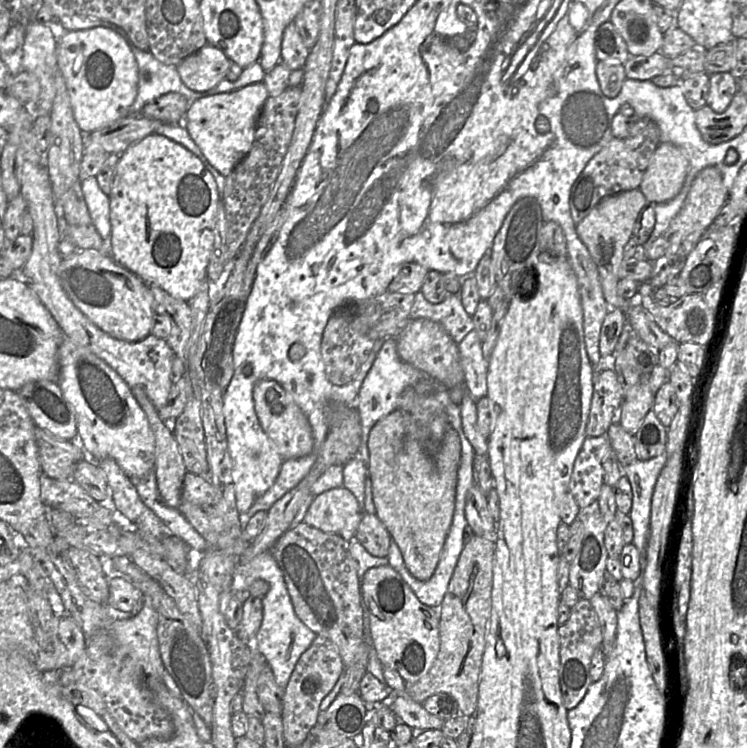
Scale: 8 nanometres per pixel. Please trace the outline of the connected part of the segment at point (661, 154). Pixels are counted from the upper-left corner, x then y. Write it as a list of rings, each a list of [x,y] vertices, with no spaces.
[[[660,143],[653,153],[639,189],[649,204],[665,203],[682,189],[689,168],[685,153],[676,145]]]

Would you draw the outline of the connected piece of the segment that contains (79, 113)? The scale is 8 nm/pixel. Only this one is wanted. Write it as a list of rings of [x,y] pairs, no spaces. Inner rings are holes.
[[[101,26],[64,32],[57,38],[56,57],[75,122],[83,133],[91,133],[128,116],[138,93],[139,69],[121,35]]]

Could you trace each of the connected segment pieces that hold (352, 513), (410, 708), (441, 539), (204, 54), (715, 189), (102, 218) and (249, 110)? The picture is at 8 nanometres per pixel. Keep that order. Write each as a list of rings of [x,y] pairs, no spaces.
[[[342,486],[315,496],[303,522],[350,541],[355,538],[363,514],[356,497]]]
[[[393,692],[392,696],[388,696],[381,703],[386,703],[393,710],[398,720],[409,725],[414,731],[423,731],[427,729],[441,729],[444,719],[429,713],[421,703],[411,699],[405,692]]]
[[[397,409],[373,426],[367,444],[375,515],[399,547],[410,574],[427,581],[439,562],[452,523],[461,458],[460,438],[454,428],[449,428],[434,461],[418,441],[406,434],[405,413]]]
[[[207,43],[179,63],[177,71],[190,90],[205,92],[226,79],[231,64],[222,50]]]
[[[708,166],[702,169],[697,174],[694,181],[692,182],[689,193],[681,209],[676,214],[676,216],[672,219],[669,227],[662,233],[662,235],[658,239],[656,239],[656,241],[652,243],[651,246],[647,246],[647,244],[642,245],[645,249],[646,260],[654,262],[661,256],[665,255],[672,246],[680,246],[682,240],[690,233],[696,230],[706,230],[713,223],[720,209],[727,202],[727,200],[728,200],[728,191],[723,185],[720,171],[716,167],[713,167],[713,166]]]
[[[95,176],[82,177],[81,190],[97,232],[103,239],[110,238],[110,200],[100,189]]]
[[[258,82],[191,102],[182,125],[221,175],[228,176],[251,149],[258,118],[268,98],[264,82]]]

